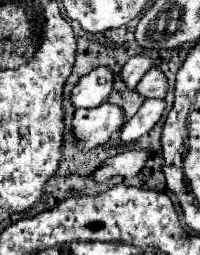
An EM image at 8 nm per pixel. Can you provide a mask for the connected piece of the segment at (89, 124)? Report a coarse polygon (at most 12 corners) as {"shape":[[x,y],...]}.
{"shape":[[102,103],[76,109],[72,133],[80,151],[120,131],[124,111]]}

